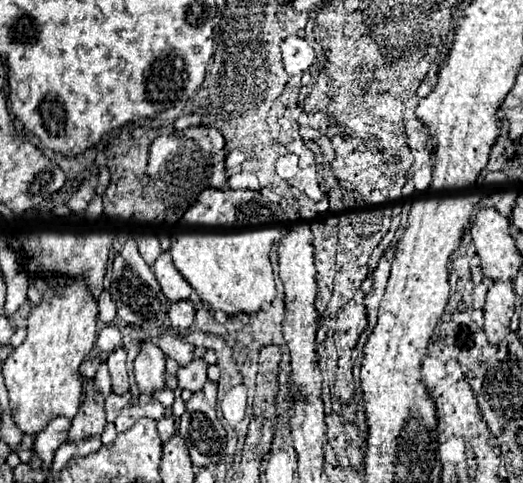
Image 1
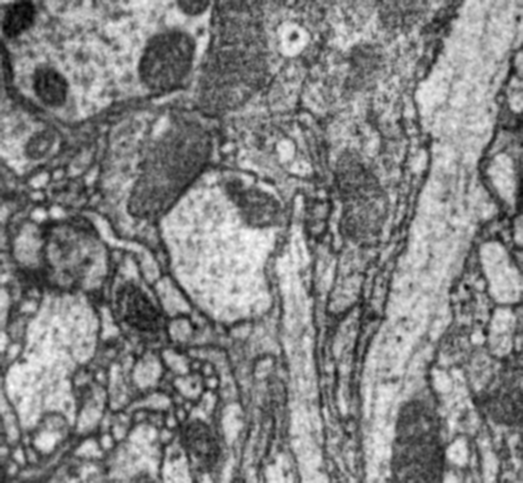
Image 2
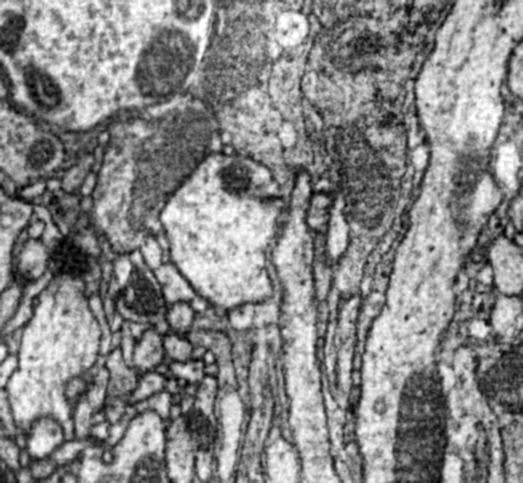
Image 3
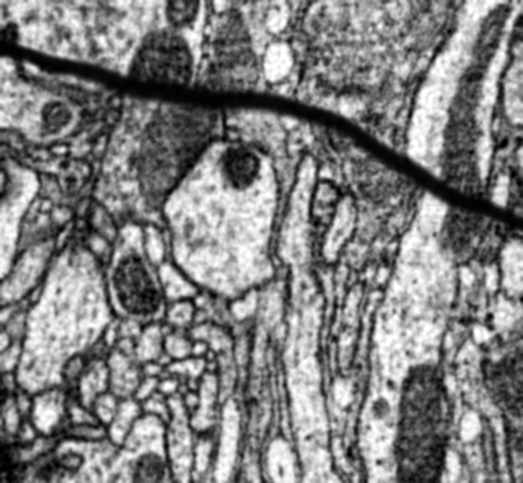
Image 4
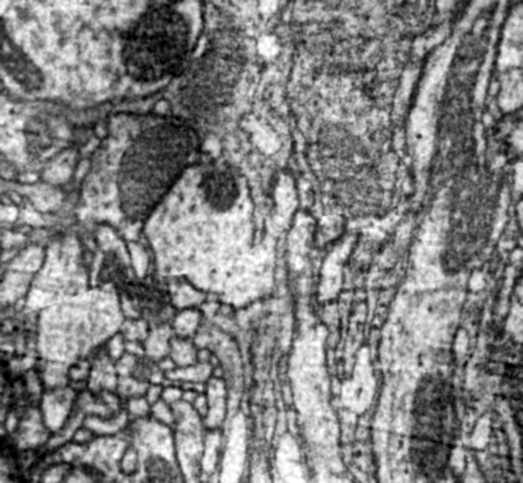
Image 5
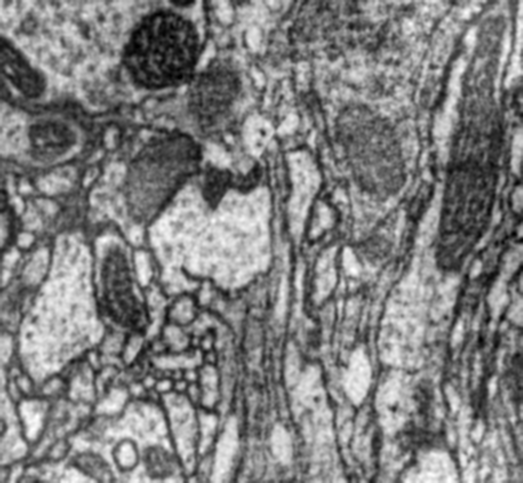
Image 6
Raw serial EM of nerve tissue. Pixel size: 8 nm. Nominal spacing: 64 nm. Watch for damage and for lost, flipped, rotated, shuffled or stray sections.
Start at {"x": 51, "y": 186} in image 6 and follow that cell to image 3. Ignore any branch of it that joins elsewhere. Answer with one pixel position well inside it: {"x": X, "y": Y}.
{"x": 74, "y": 178}

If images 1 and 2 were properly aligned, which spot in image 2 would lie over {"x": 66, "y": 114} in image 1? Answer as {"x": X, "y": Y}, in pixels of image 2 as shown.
{"x": 65, "y": 93}

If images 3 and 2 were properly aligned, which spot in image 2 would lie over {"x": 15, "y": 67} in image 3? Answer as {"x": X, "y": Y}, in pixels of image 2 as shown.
{"x": 17, "y": 56}

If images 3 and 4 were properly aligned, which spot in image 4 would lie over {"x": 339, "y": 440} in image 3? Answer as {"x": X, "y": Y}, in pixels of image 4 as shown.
{"x": 339, "y": 444}

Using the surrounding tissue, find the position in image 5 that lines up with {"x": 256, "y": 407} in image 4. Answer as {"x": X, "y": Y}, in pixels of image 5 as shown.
{"x": 265, "y": 414}

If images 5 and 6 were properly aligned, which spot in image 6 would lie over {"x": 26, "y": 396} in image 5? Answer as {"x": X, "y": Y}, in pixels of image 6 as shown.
{"x": 5, "y": 412}

